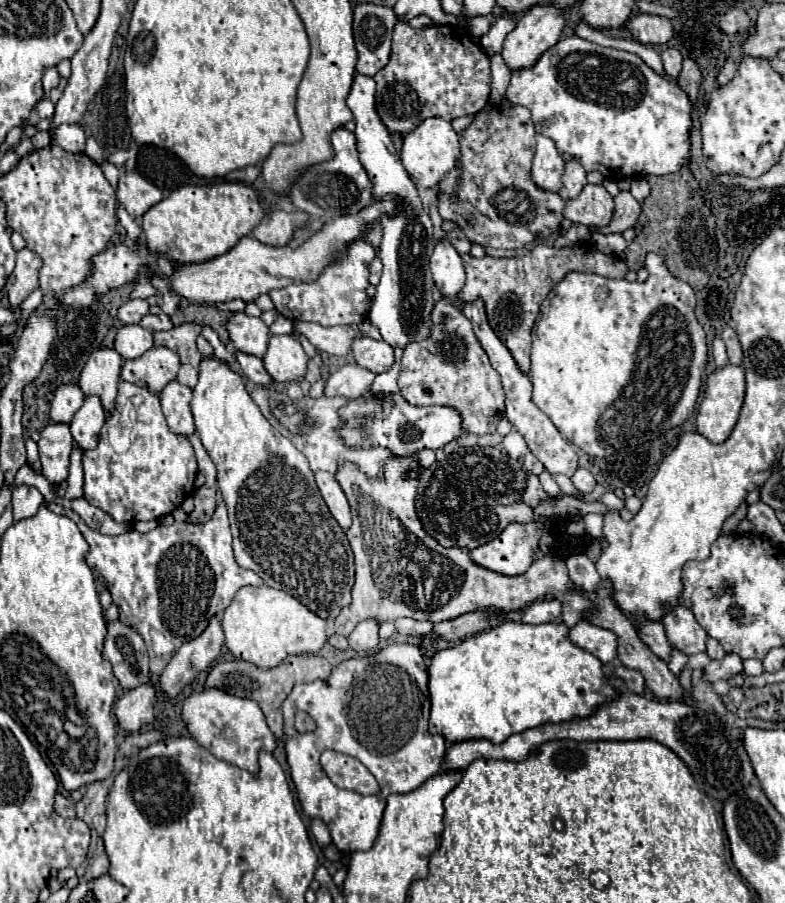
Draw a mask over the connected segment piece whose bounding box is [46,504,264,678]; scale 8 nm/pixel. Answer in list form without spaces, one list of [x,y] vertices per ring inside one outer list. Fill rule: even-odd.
[[[46,504],[46,508],[52,510],[54,514],[62,514],[66,518],[70,518],[80,528],[84,540],[90,546],[90,550],[86,554],[86,564],[92,568],[94,576],[110,590],[114,604],[118,604],[118,608],[120,608],[120,620],[124,624],[130,624],[134,630],[138,630],[142,634],[142,638],[148,646],[148,652],[150,652],[150,674],[154,678],[160,676],[160,672],[166,668],[166,664],[170,662],[174,652],[184,642],[190,642],[204,632],[210,616],[222,614],[228,608],[228,604],[232,602],[232,598],[236,596],[236,592],[242,586],[248,586],[248,584],[262,586],[264,584],[264,580],[256,572],[240,568],[236,564],[234,554],[232,554],[232,534],[230,534],[230,524],[228,524],[228,514],[226,514],[224,504],[216,506],[214,516],[204,524],[174,522],[172,526],[158,526],[146,534],[128,530],[126,534],[120,534],[120,536],[104,536],[104,534],[88,528],[76,512],[66,510],[60,504]],[[154,634],[162,634],[166,640],[174,642],[174,650],[168,654],[158,654],[152,648],[150,636],[154,636]]]

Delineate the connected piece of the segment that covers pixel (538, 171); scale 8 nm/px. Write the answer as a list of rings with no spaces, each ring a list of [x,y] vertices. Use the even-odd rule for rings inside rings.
[[[542,134],[536,136],[536,156],[532,164],[532,180],[538,188],[558,192],[560,190],[560,178],[564,172],[564,160],[558,154],[554,142]]]

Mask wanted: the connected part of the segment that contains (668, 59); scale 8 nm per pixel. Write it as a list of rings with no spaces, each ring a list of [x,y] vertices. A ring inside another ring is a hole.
[[[668,48],[660,56],[664,64],[664,74],[668,74],[670,78],[678,78],[682,70],[682,54],[676,48]]]

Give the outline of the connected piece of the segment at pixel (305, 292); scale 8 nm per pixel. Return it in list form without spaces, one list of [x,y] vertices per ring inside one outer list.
[[[362,238],[348,246],[344,256],[326,266],[316,282],[290,284],[284,290],[272,290],[270,298],[276,310],[290,320],[316,322],[320,326],[340,326],[340,324],[358,324],[368,318],[372,298],[366,294],[368,288],[368,264],[374,260],[376,250]]]

